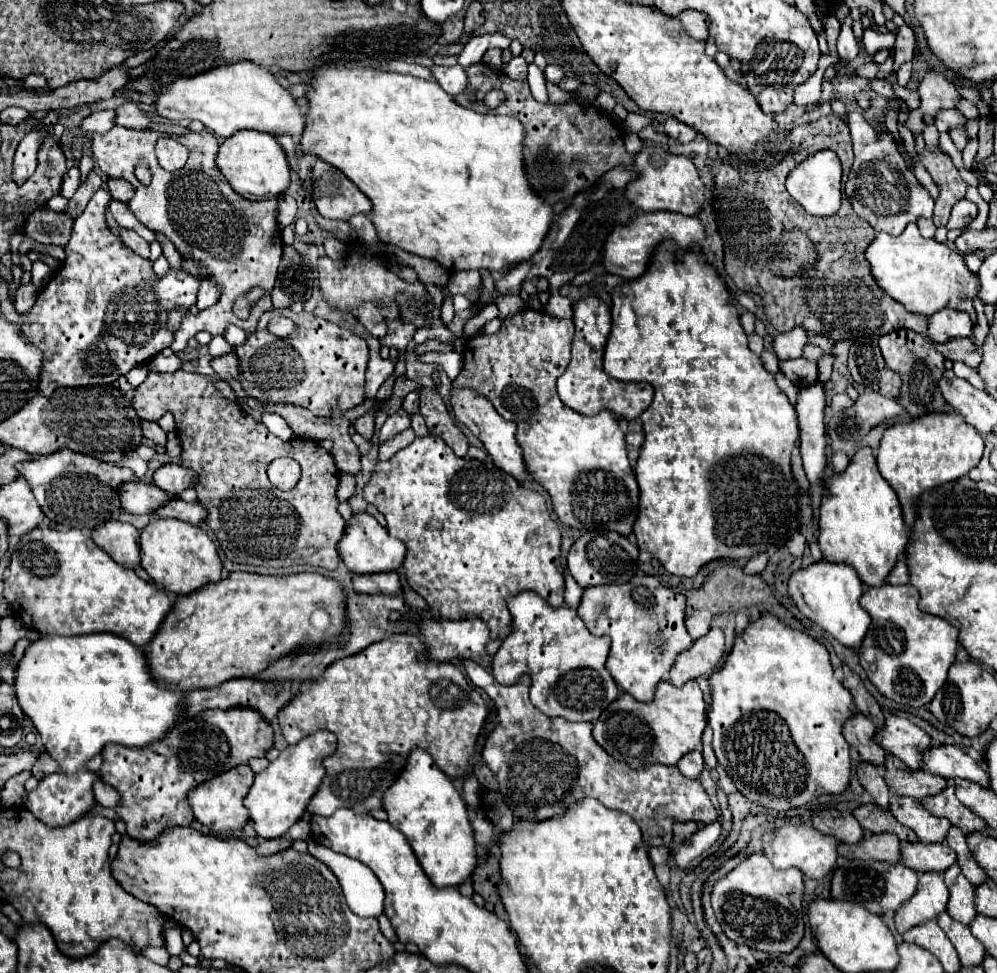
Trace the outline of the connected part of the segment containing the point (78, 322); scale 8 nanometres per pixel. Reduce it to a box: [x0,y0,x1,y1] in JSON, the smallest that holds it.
[21,189,201,395]

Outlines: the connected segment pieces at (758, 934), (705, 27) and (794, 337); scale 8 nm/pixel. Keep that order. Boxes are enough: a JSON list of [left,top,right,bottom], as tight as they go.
[[711,853,803,953],[679,11,709,39],[773,327,807,361]]

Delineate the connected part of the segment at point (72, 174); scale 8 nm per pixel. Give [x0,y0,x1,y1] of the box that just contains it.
[61,167,81,199]

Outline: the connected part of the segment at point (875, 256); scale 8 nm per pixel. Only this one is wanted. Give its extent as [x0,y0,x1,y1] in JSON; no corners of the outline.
[865,223,981,323]

